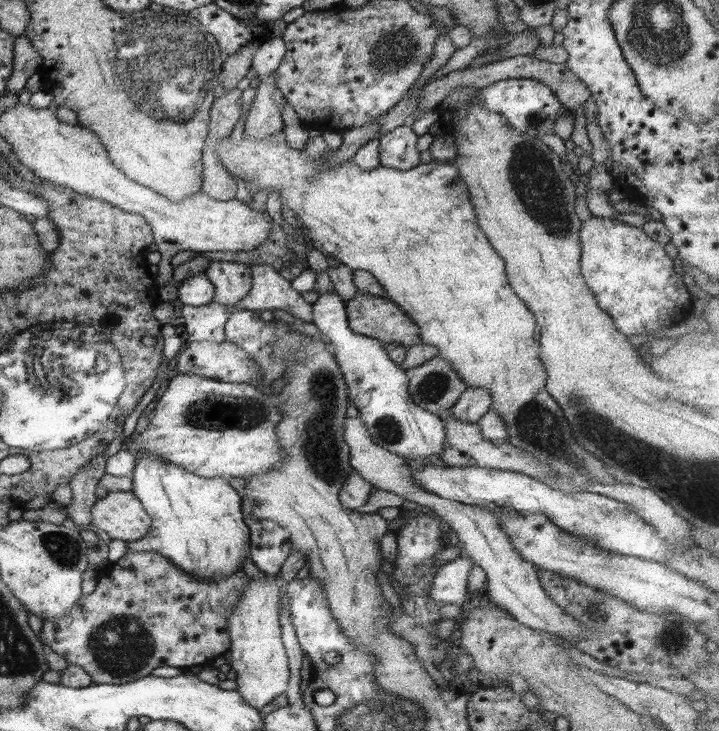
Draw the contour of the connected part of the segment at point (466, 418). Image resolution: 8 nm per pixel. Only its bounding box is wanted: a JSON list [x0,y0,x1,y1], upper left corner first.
[452,388,490,422]

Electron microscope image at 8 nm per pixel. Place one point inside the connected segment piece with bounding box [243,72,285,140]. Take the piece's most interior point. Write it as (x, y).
(264, 119)

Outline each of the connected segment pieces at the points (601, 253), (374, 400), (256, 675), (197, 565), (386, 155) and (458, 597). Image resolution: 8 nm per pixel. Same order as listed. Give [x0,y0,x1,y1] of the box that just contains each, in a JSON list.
[[580,216,692,336],[312,291,446,465],[226,576,290,710],[127,455,250,582],[378,125,421,170],[429,557,474,606]]

